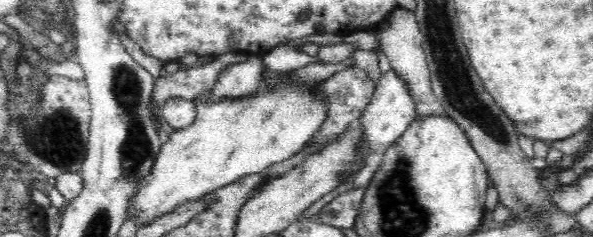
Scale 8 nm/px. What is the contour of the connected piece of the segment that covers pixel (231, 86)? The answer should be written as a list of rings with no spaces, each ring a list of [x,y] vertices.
[[[243,56],[237,64],[219,73],[212,86],[210,102],[237,99],[238,96],[253,95],[261,83],[264,64],[257,56]]]

